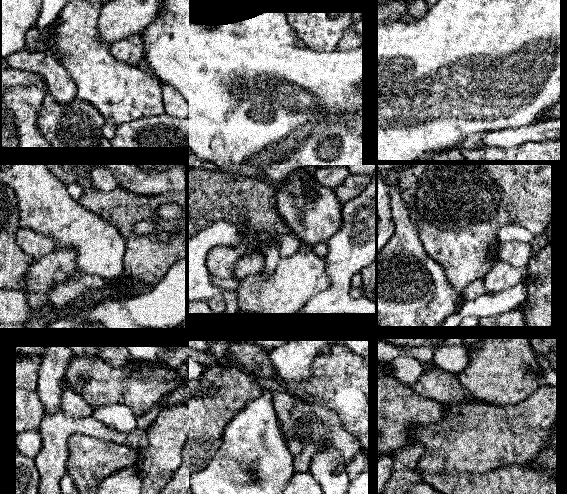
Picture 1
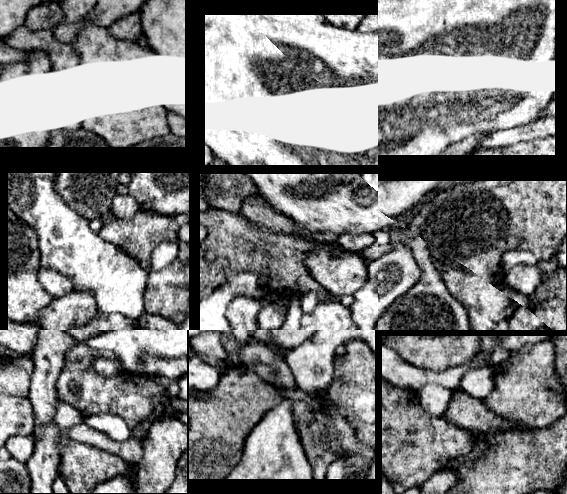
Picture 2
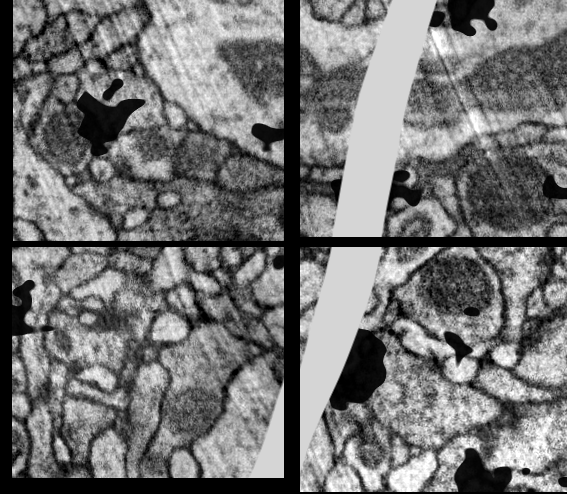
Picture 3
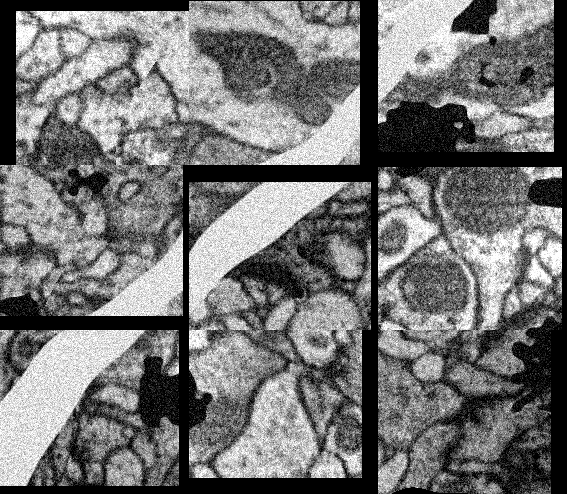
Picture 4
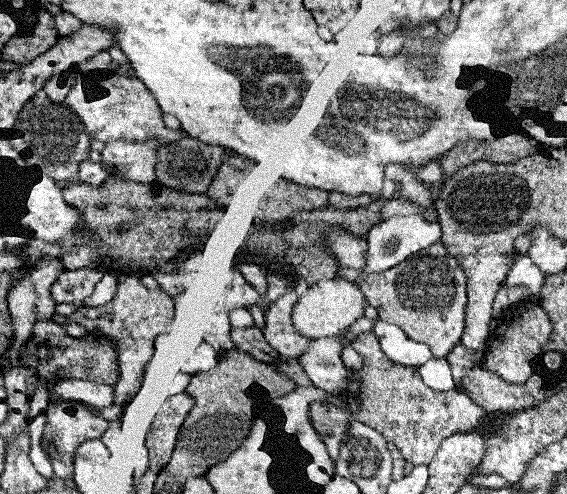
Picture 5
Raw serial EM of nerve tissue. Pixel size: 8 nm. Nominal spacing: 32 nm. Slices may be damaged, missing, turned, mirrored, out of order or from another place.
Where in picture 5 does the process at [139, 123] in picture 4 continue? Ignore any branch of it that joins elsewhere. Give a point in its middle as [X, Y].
[117, 108]

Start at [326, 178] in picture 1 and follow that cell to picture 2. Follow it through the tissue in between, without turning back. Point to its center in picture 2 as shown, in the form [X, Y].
[355, 243]

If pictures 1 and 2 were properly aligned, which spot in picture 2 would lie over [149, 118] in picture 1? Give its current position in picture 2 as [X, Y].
[153, 138]

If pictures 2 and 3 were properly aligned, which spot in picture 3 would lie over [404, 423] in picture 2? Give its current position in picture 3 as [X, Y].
[423, 387]

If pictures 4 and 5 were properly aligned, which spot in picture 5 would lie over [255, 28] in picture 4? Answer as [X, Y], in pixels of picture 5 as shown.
[268, 42]

